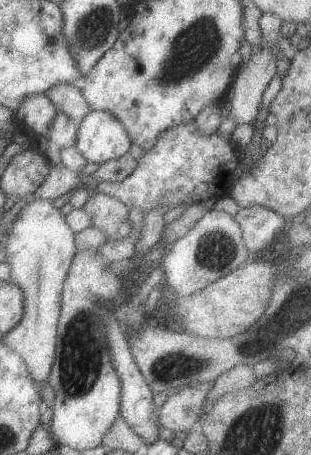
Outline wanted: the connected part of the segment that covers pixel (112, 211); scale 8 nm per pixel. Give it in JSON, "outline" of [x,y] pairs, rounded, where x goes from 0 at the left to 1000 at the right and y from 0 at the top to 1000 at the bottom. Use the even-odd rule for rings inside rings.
{"outline":[[[309,422],[267,459],[293,473],[293,499],[338,510],[357,534],[402,521],[431,521],[421,516],[424,497],[415,488],[418,459],[370,433]]]}

